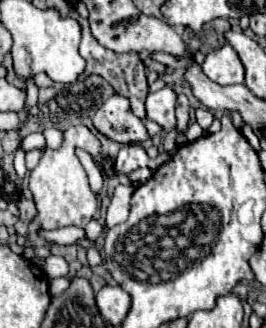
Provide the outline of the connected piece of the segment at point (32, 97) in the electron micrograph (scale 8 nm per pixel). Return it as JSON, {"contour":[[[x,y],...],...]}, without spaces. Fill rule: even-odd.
{"contour":[[[33,78],[26,80],[25,85],[27,98],[24,108],[27,110],[27,112],[29,112],[29,109],[31,109],[31,107],[37,105],[39,89],[36,86]]]}

